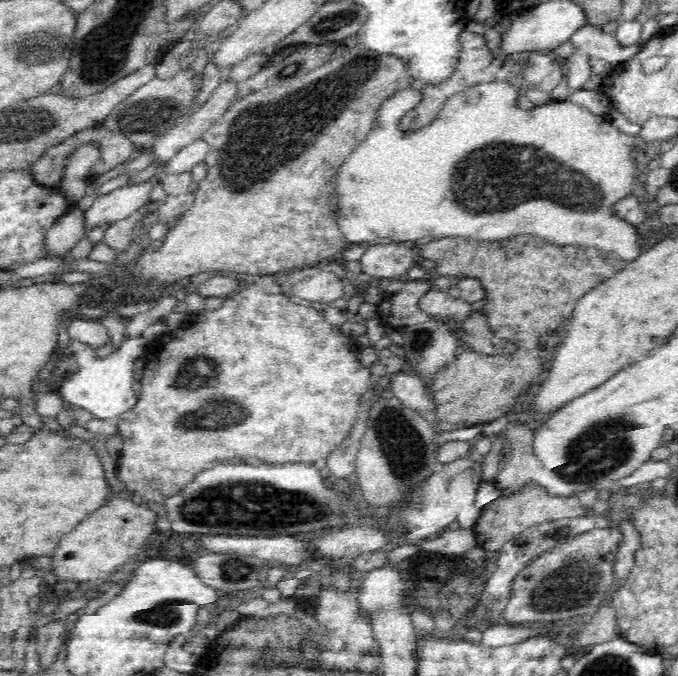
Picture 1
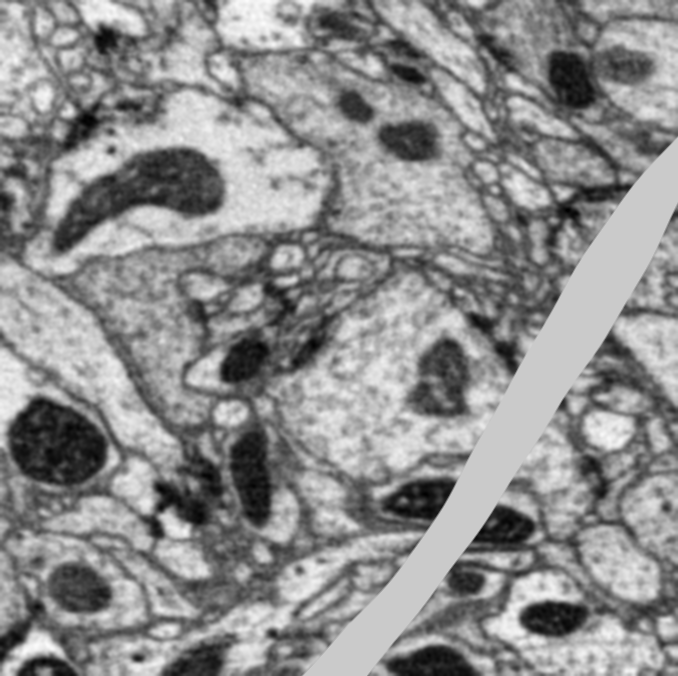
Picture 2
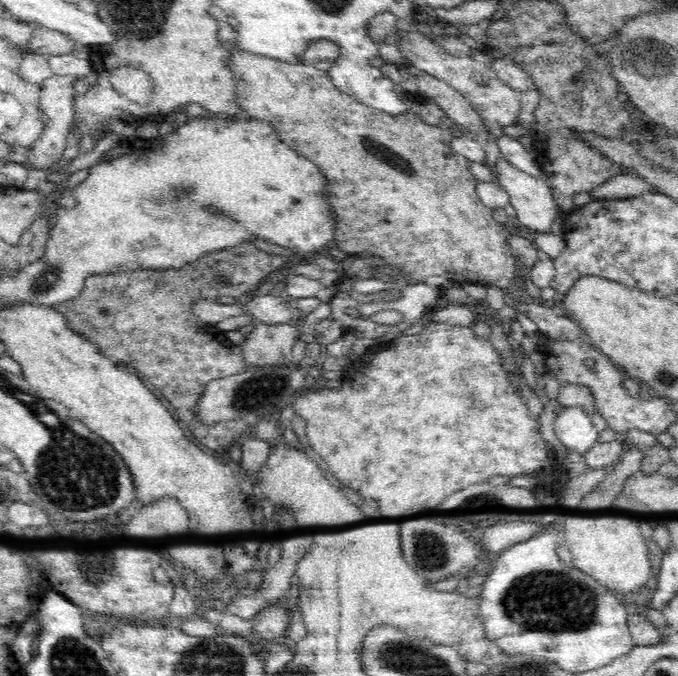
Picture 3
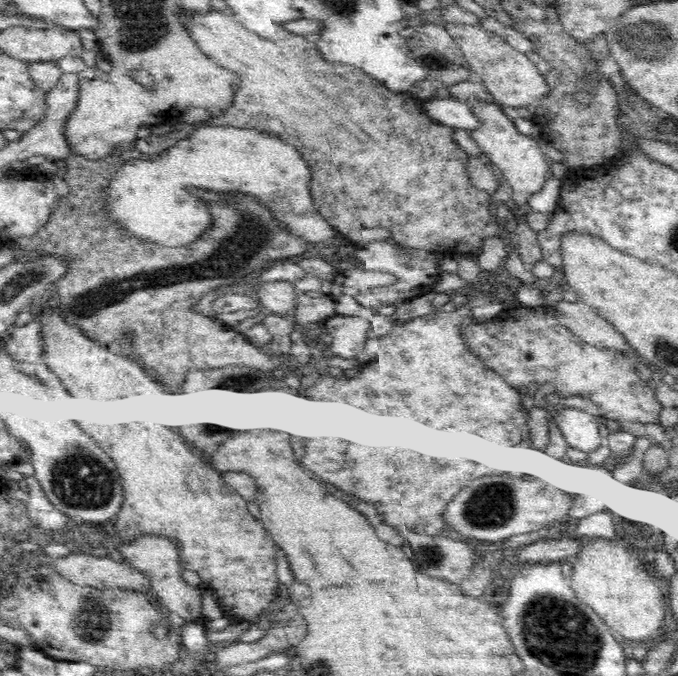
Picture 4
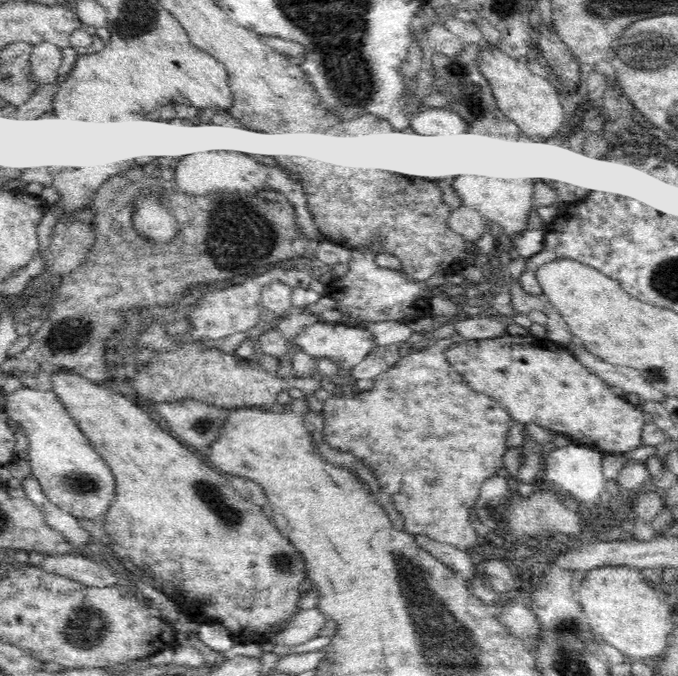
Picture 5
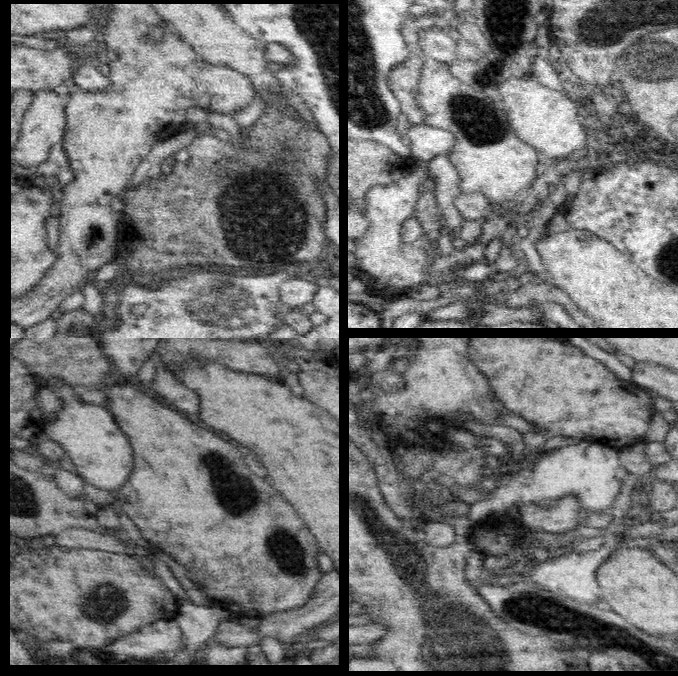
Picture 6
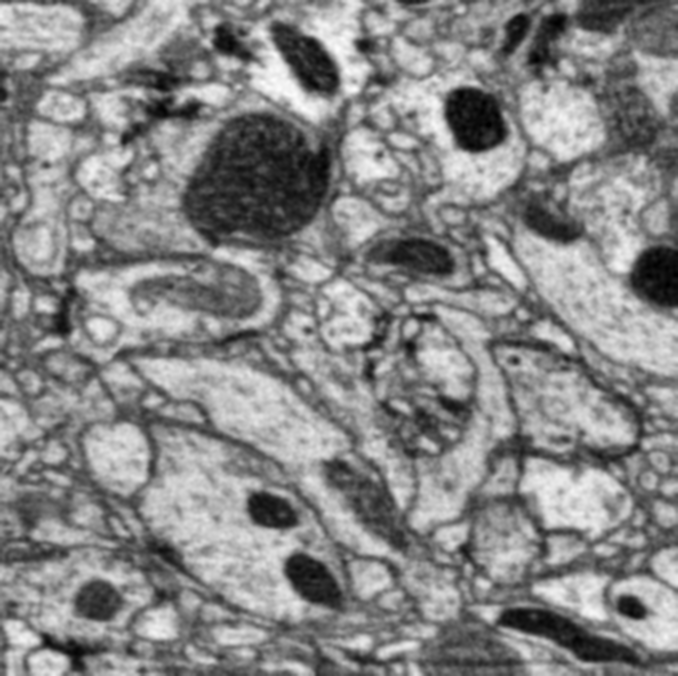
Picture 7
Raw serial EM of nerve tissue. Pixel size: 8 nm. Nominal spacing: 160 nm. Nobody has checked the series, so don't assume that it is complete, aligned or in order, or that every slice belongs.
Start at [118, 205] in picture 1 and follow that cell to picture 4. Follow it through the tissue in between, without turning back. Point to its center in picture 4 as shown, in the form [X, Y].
[523, 167]

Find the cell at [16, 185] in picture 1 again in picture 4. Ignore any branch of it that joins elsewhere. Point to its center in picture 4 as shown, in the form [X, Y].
[642, 207]

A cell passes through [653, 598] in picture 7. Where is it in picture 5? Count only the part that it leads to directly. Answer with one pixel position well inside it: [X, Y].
[622, 606]

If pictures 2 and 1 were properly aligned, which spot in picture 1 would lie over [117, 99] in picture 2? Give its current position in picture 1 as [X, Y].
[562, 103]

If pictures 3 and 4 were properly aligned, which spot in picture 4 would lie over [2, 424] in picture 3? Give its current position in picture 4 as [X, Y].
[4, 418]

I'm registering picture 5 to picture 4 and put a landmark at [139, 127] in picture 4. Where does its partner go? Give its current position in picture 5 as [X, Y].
[137, 105]

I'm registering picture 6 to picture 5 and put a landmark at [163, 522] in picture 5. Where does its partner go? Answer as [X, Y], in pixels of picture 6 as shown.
[172, 487]

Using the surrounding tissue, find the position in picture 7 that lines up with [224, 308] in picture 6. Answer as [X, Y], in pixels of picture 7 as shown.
[225, 290]

